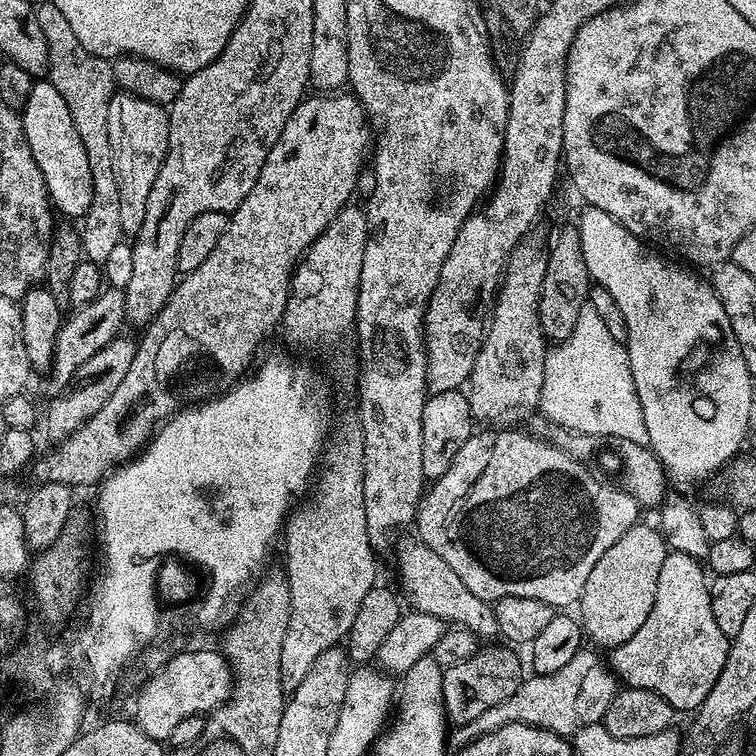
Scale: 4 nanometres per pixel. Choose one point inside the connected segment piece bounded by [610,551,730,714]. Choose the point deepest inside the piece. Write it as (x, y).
(679, 651)

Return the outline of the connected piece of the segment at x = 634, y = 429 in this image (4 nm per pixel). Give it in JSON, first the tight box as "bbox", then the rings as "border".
{"bbox":[538,306,648,443],"border":[[[591,306],[584,307],[582,314],[578,314],[578,326],[544,357],[544,381],[538,408],[556,426],[579,426],[597,438],[612,436],[613,441],[648,443],[646,418],[642,418],[642,402],[638,402],[634,390],[628,349],[606,330],[602,318],[594,314]]]}

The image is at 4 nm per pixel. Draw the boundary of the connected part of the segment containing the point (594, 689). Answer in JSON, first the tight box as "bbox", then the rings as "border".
{"bbox":[450,650,618,749],"border":[[[581,650],[574,654],[574,658],[570,658],[570,662],[566,662],[566,666],[554,670],[554,674],[532,674],[521,680],[518,690],[514,690],[510,698],[498,702],[498,706],[490,706],[490,710],[478,714],[478,718],[453,727],[450,732],[451,747],[462,749],[472,740],[506,724],[538,726],[568,738],[582,726],[601,723],[606,714],[606,706],[610,706],[610,702],[616,697],[618,680],[610,671],[609,665],[600,661],[601,653],[596,652]]]}

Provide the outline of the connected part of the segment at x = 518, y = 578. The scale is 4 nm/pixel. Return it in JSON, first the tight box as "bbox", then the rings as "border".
{"bbox":[414,430,641,610],"border":[[[508,430],[480,431],[454,454],[450,470],[431,481],[420,497],[414,521],[414,528],[420,531],[418,538],[478,598],[489,602],[507,596],[538,598],[553,610],[575,605],[586,586],[586,578],[590,578],[590,570],[594,570],[594,562],[641,519],[640,503],[623,487],[595,480],[581,461],[539,435],[504,432]]]}

